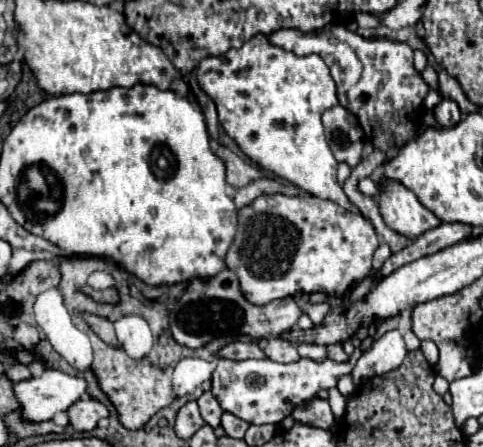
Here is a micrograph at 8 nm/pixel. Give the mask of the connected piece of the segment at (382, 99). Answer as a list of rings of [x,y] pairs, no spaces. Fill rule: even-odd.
[[[328,23],[320,31],[302,33],[300,29],[280,29],[268,35],[272,45],[294,51],[296,55],[316,53],[328,65],[336,83],[338,103],[354,113],[368,137],[368,141],[380,149],[402,147],[416,137],[418,119],[422,115],[422,101],[430,87],[412,65],[412,49],[400,41],[362,37],[348,31],[344,25]]]

